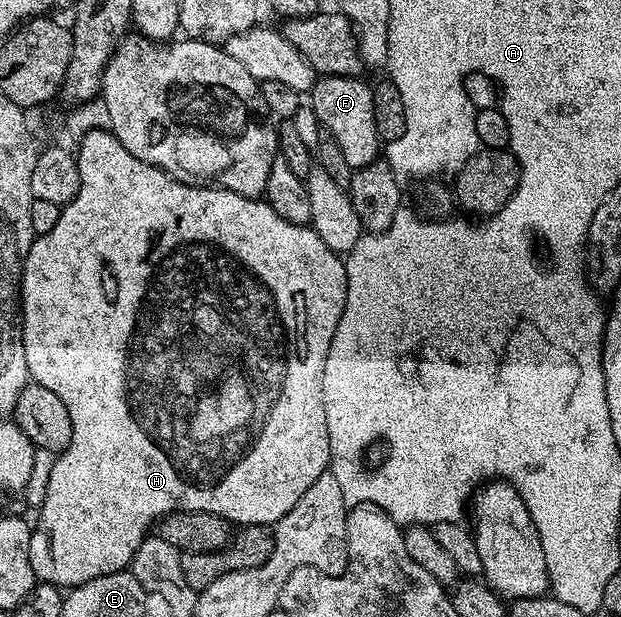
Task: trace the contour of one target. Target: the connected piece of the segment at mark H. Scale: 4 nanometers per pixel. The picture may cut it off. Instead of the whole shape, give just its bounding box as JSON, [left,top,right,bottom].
[20,129,346,588]

